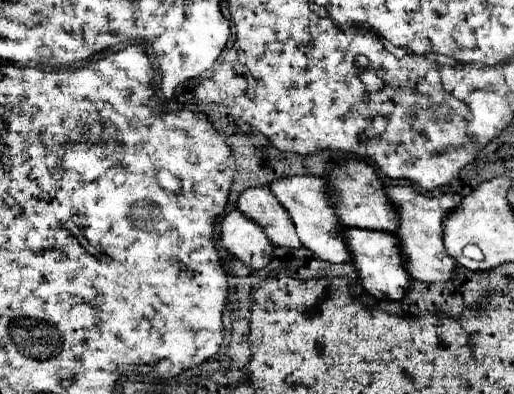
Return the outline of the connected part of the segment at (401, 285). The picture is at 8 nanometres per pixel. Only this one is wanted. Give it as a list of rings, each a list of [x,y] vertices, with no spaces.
[[[346,228],[344,230],[344,242],[350,250],[350,262],[354,264],[358,278],[366,292],[370,292],[376,298],[390,298],[390,300],[402,300],[404,292],[408,290],[410,276],[402,266],[402,254],[400,246],[394,234],[390,232],[376,232],[376,230],[362,230],[362,228]]]

